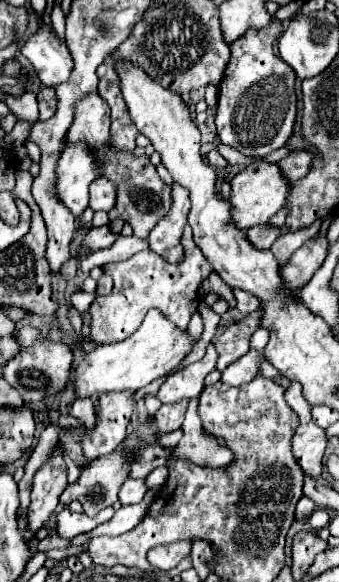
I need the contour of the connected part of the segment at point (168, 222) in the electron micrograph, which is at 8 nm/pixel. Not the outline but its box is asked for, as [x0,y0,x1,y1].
[148,182,190,264]

